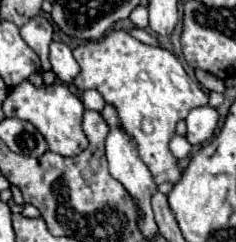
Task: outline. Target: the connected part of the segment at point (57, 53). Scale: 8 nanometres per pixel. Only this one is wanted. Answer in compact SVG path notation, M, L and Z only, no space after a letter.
M62 41L50 43L50 63L52 63L52 71L56 73L56 77L66 85L72 85L72 81L80 73L80 65L76 63L72 49Z

